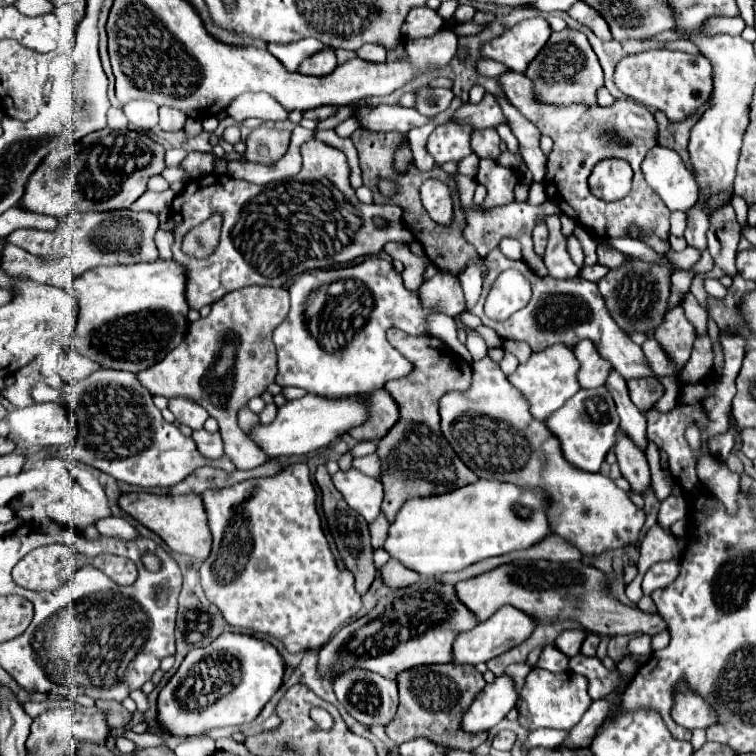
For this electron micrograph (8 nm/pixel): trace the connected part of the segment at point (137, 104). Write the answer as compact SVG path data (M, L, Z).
M130 101L122 109L132 129L136 129L137 132L147 133L145 131L158 125L158 105L150 101Z

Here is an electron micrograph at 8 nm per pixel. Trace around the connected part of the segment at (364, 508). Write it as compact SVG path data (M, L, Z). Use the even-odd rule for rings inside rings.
M352 467L348 471L334 473L332 483L344 495L346 503L350 507L354 507L354 511L358 511L368 523L378 517L380 505L384 499L384 489L382 489L380 481L376 481Z

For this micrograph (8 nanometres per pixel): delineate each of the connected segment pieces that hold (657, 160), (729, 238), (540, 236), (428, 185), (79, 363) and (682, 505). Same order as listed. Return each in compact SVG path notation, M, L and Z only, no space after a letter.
M666 147L650 149L642 171L646 183L670 211L688 211L698 201L698 183L676 151Z
M730 203L724 207L718 207L710 215L710 227L706 233L708 239L708 251L714 257L716 265L726 273L734 275L736 273L736 247L740 239L740 223L736 221L736 213Z
M544 223L534 229L532 241L534 241L534 251L536 251L536 255L542 257L542 255L544 255L544 249L546 249L546 243L548 243L548 229L546 229Z
M428 179L422 189L422 205L426 207L426 211L436 223L444 223L448 225L452 221L452 199L450 199L450 189L436 181L436 179Z
M66 351L66 355L62 355L60 363L58 363L58 373L60 373L62 381L84 379L84 375L90 375L96 369L100 369L100 365L78 355L76 351Z
M668 497L662 501L658 511L658 525L668 529L674 521L684 519L688 513L688 503L684 497Z

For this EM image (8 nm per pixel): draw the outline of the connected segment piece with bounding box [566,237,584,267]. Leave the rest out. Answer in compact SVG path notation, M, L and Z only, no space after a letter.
M568 237L568 239L566 239L566 247L568 247L568 253L570 253L570 257L574 259L574 263L578 263L578 267L582 267L584 255L582 255L582 249L580 249L576 237Z

